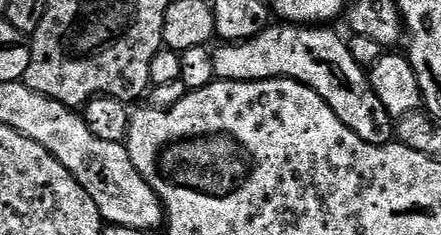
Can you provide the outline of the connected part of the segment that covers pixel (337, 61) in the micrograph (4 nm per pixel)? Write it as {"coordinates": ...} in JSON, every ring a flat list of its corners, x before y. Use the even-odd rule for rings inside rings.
{"coordinates":[[271,24,259,36,218,47,213,50,213,63,220,81,266,82,268,78,290,78,314,90,359,140,376,146,387,146,394,141,395,119,379,104,366,67,355,64,348,41,328,25]]}

